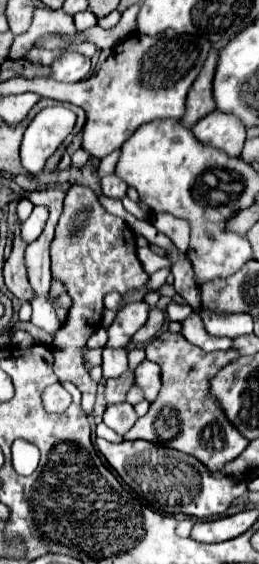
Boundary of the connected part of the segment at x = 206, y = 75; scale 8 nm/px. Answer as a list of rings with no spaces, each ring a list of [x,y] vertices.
[[[211,49],[209,59],[205,61],[205,67],[201,69],[201,75],[193,83],[187,99],[187,111],[183,115],[185,127],[193,127],[201,117],[207,113],[215,111],[217,103],[213,99],[213,77],[217,69],[217,59],[219,59],[219,49]]]

